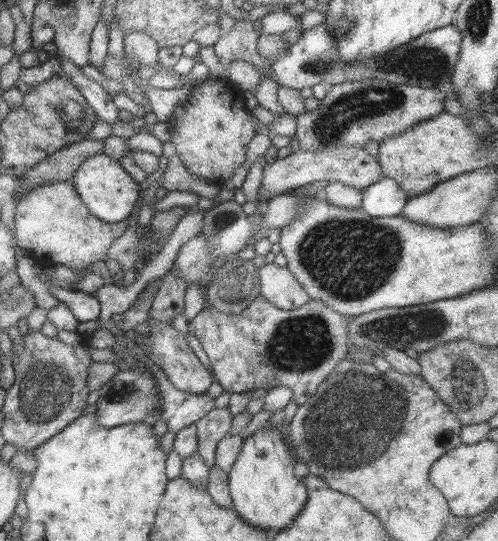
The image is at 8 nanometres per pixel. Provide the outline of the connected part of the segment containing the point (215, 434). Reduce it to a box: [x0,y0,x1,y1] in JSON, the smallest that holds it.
[196,407,234,467]

